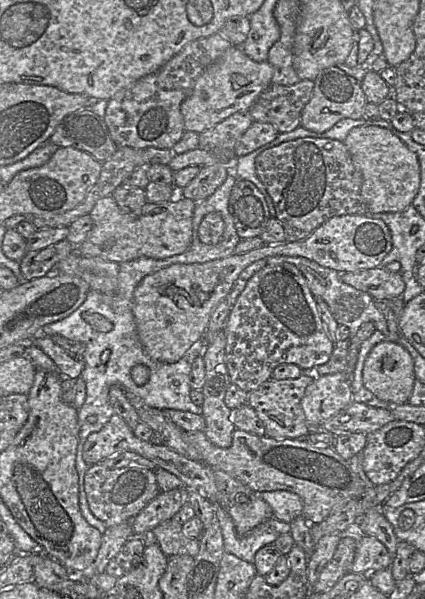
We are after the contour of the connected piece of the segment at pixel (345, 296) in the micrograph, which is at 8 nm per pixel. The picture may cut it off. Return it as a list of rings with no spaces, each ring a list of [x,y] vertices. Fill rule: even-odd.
[[[270,256],[267,257],[267,266],[276,266],[283,263],[293,264],[304,276],[311,293],[315,298],[321,298],[328,305],[328,308],[339,325],[347,326],[350,337],[356,335],[359,328],[366,322],[372,322],[376,330],[383,333],[387,340],[391,340],[387,320],[380,310],[375,306],[373,298],[363,291],[345,284],[340,279],[340,274],[332,269],[322,267],[314,261],[304,257]]]

